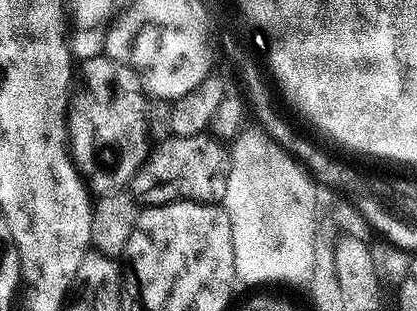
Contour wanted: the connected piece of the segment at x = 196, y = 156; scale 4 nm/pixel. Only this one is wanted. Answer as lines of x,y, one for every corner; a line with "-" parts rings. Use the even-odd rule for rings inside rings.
208,133
168,138
150,149
141,171
133,177
131,193
142,207
162,206
168,202
224,203
229,155
230,151

